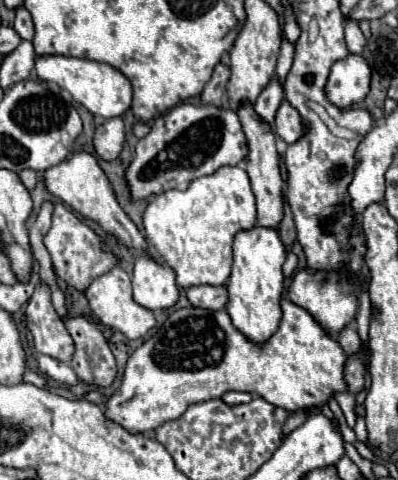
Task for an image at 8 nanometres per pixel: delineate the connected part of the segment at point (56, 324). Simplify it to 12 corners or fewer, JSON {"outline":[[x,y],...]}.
{"outline":[[36,285],[24,307],[36,351],[70,363],[74,341]]}

